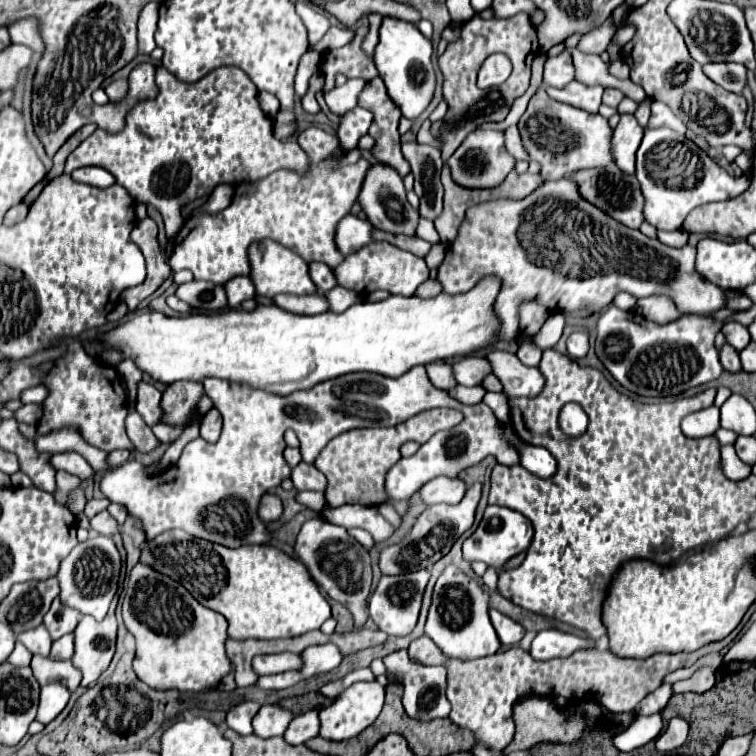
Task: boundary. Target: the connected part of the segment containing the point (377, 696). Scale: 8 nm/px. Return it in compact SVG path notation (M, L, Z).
M377 680L373 682L357 682L349 686L341 696L335 698L335 702L319 712L321 718L321 738L327 740L349 740L359 736L367 726L371 726L385 704L385 686L381 686Z

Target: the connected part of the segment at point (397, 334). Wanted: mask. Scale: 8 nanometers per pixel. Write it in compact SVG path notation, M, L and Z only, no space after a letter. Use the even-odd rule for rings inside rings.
M483 278L467 294L439 294L435 298L401 298L389 296L381 302L359 302L349 310L335 314L301 316L279 306L259 304L253 312L225 312L225 314L179 314L175 318L161 312L139 314L133 320L105 334L101 340L113 348L101 354L105 362L117 366L123 358L133 358L135 364L147 372L153 380L173 384L177 380L203 382L207 376L247 382L253 388L269 390L273 394L291 394L295 390L311 388L319 382L349 374L349 372L373 372L387 378L397 378L419 364L429 364L453 356L467 356L483 346L489 346L493 330L497 330L497 318L493 318L493 302L499 294L499 278Z

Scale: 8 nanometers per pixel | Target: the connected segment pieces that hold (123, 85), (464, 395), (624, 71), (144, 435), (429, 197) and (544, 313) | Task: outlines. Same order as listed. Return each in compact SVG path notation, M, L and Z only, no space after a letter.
M125 78L113 80L113 82L105 88L105 92L107 92L107 96L109 96L111 102L121 100L121 94L125 94L125 90L127 90L127 80L125 80Z
M455 386L453 390L449 390L449 396L455 398L457 402L461 402L461 404L475 406L475 404L481 404L481 400L483 400L483 396L485 396L485 390L483 390L483 386L477 386L477 388Z
M613 60L609 64L609 74L619 78L619 80L627 80L629 78L629 66L623 60Z
M131 412L125 420L127 424L127 436L133 442L135 450L141 454L149 454L159 446L159 440L151 432L151 428L143 422L143 418L137 412Z
M417 142L401 144L405 158L415 174L415 192L421 198L419 212L427 220L435 220L443 210L443 186L441 186L441 152L429 146L419 146Z
M525 302L525 306L521 306L521 332L527 330L527 334L537 334L547 318L549 310L537 306L537 302Z

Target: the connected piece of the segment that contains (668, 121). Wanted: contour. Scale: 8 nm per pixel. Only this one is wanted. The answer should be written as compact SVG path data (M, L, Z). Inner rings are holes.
M653 102L651 104L651 120L649 120L651 128L659 128L659 126L667 126L673 128L677 132L687 132L687 126L683 124L681 118L677 118L677 114L673 114L673 110L669 106L665 106L663 102Z

